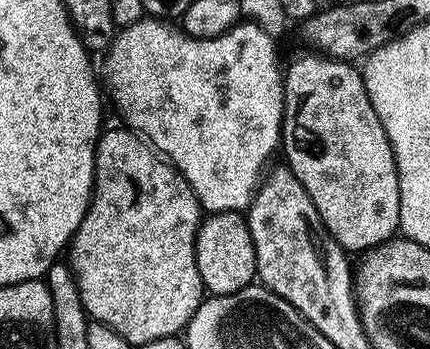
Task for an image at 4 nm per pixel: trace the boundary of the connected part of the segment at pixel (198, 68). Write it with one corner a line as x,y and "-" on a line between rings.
145,18
143,20
139,20
138,22
134,22
134,26
126,26
125,28
119,29
115,38
112,40
111,46
108,47
108,51
106,53
106,59
108,59
108,61
105,62
104,68
106,71
108,71
108,88
110,91
112,91
112,100
114,103
116,103
117,110
124,115
125,121
123,120
123,123
127,125
131,131
143,136
144,139
147,140
157,152
161,153
164,159
167,160
177,172
179,172
181,178
183,178
186,183
192,187
194,194
200,199
201,209
203,209
205,213
211,214
213,212
235,212
240,214
245,210
248,210
251,207
257,191
262,184
262,177
266,172
266,169
264,170
264,163
266,163
267,160
275,154
275,152
277,155
278,149
281,147
282,129
284,126
284,72
282,71
282,64
280,68
280,56
278,53
276,53
276,44
277,41
272,37
272,35
253,22
237,22
233,24
228,31
223,32
221,36
214,38
213,40
196,40
193,38
193,36
185,36
179,27
173,26
171,23
163,20
157,20
155,18

